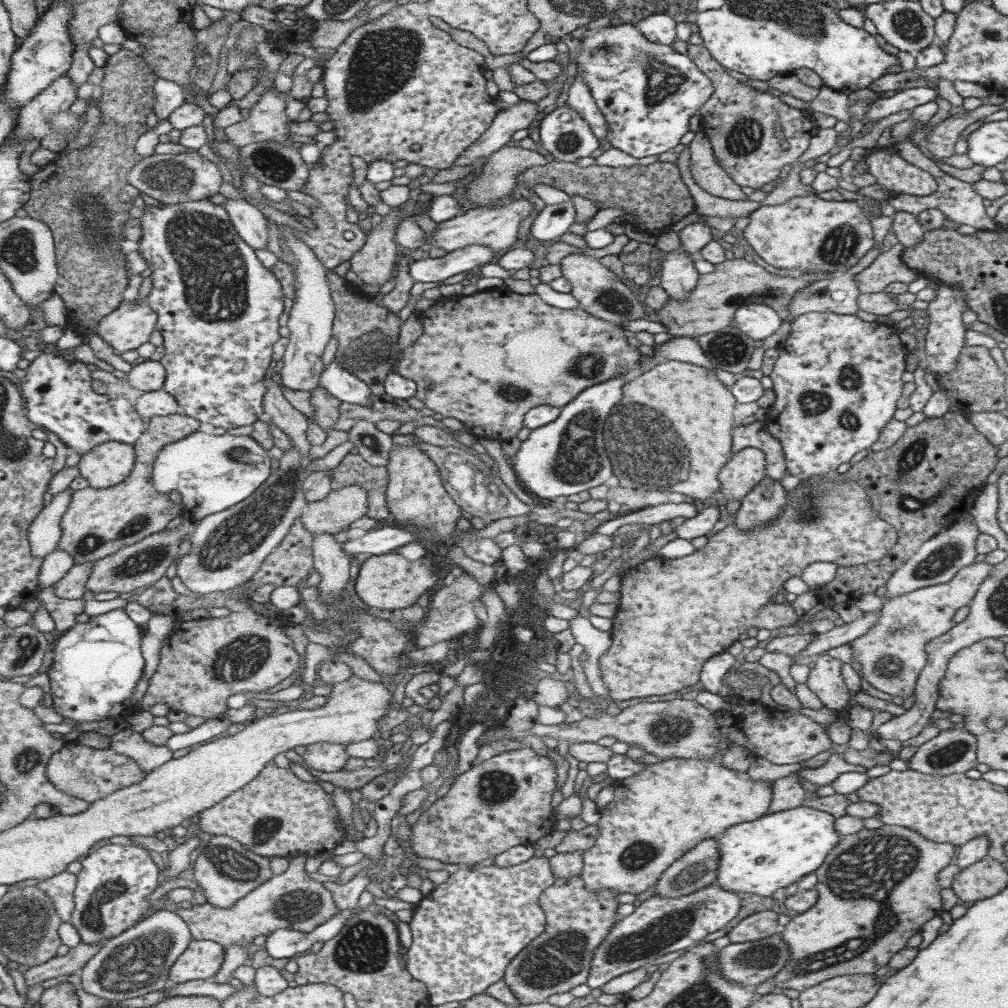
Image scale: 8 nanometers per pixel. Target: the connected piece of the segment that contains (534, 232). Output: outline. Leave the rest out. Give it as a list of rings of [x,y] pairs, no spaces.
[[[571,201],[545,206],[529,227],[529,236],[547,245],[568,232],[567,228],[574,219],[575,210]]]

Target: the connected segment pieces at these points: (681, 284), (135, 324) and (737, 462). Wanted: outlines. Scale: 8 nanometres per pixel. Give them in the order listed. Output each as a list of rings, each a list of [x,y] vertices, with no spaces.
[[[679,250],[669,251],[660,266],[658,286],[671,298],[685,299],[695,286],[698,277],[690,254]]]
[[[145,300],[122,303],[117,310],[101,319],[97,334],[120,355],[137,350],[147,342],[156,320],[156,311]]]
[[[743,448],[731,455],[724,464],[717,481],[721,483],[719,492],[725,500],[740,500],[765,477],[765,458],[757,448]]]

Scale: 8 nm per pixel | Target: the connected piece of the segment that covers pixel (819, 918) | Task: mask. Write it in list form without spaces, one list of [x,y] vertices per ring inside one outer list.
[[[884,824],[877,829],[861,829],[855,832],[855,834],[847,834],[840,837],[839,842],[831,849],[822,860],[822,863],[814,870],[816,876],[815,891],[817,891],[817,901],[815,905],[811,906],[807,911],[793,916],[785,926],[779,929],[780,939],[787,945],[789,949],[789,962],[777,971],[773,976],[773,986],[776,991],[782,988],[793,988],[797,992],[804,992],[810,986],[833,978],[837,976],[849,975],[849,974],[871,974],[875,970],[888,964],[893,954],[899,953],[906,945],[906,940],[918,933],[922,925],[935,916],[940,916],[943,912],[943,906],[941,903],[941,897],[939,891],[941,886],[938,883],[938,872],[949,865],[951,858],[954,858],[955,845],[948,842],[935,843],[923,838],[920,834],[914,830],[903,828],[902,826],[891,826]]]

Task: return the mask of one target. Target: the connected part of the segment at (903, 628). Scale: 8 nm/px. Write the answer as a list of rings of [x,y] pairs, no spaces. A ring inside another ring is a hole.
[[[984,561],[971,563],[957,570],[947,582],[885,599],[877,622],[863,636],[847,642],[851,646],[852,661],[861,664],[863,680],[897,701],[914,695],[915,682],[926,661],[925,643],[954,625],[951,617],[958,608],[968,606],[991,567]]]

